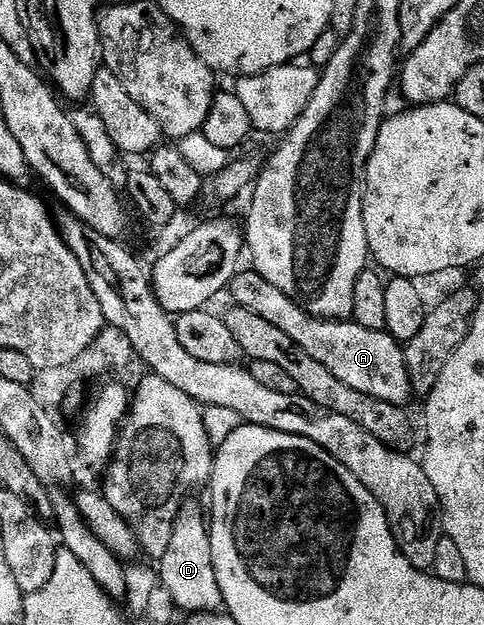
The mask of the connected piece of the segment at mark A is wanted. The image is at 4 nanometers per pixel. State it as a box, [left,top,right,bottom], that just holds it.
[230,269,414,408]

